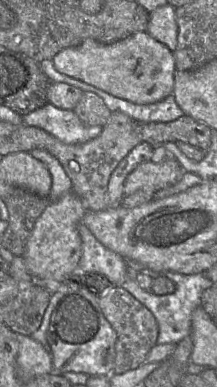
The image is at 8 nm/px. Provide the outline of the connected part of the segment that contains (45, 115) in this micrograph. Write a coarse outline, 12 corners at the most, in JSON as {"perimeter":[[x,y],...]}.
{"perimeter":[[51,103],[24,115],[64,144],[85,143],[101,126],[86,126],[73,110]]}

